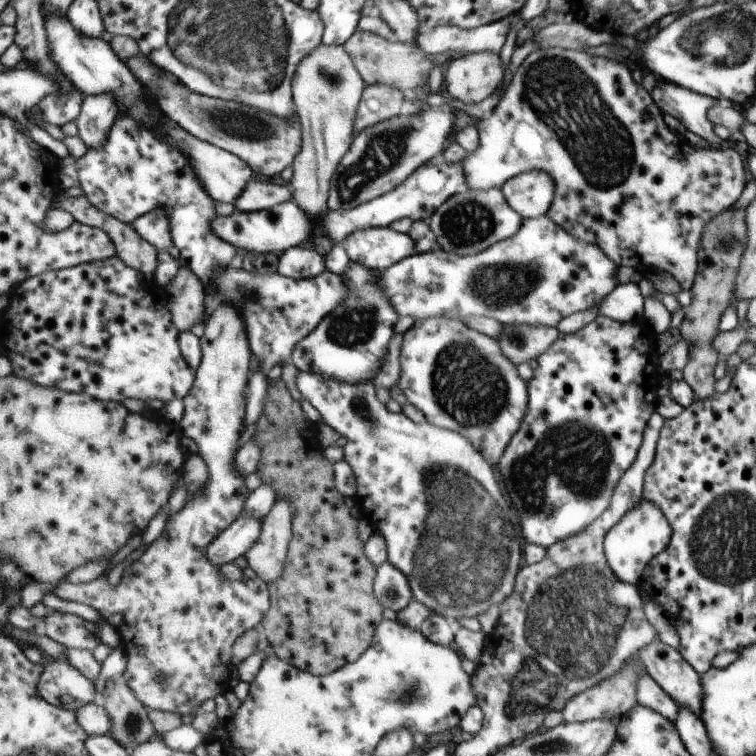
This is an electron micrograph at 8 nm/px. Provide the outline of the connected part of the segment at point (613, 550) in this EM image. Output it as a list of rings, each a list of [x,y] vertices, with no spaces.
[[[640,500],[638,506],[634,506],[622,520],[610,530],[606,536],[604,550],[612,570],[622,582],[636,585],[640,584],[647,566],[663,550],[666,550],[672,536],[672,528],[666,520],[660,508],[656,508],[648,500]]]

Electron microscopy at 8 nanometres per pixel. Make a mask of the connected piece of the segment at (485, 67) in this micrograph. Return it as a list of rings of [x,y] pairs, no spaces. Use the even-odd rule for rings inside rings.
[[[494,52],[468,53],[452,62],[443,69],[443,87],[452,98],[452,103],[478,103],[488,98],[496,86],[502,82],[504,70],[500,66],[500,58]]]

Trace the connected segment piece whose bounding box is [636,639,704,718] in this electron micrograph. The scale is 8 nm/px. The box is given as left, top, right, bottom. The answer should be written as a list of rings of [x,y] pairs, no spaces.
[[[657,639],[654,644],[640,649],[636,655],[638,660],[646,666],[648,674],[664,689],[668,696],[674,699],[679,708],[688,708],[692,714],[696,714],[698,718],[701,718],[702,705],[704,704],[702,676],[683,657],[683,654],[680,654],[678,649]]]

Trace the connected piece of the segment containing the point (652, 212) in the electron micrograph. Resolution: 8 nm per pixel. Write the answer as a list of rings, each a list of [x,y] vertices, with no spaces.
[[[548,47],[538,49],[529,54],[520,65],[520,68],[514,73],[514,78],[504,92],[504,96],[495,105],[490,114],[482,118],[475,127],[478,128],[480,144],[476,152],[469,152],[462,161],[462,170],[464,170],[464,180],[466,186],[472,190],[490,190],[490,188],[501,188],[507,180],[516,177],[520,173],[527,173],[532,170],[544,170],[552,174],[556,182],[556,196],[552,200],[552,206],[548,209],[548,218],[556,222],[560,228],[568,231],[574,238],[580,238],[584,242],[596,244],[604,254],[608,255],[618,267],[631,266],[642,270],[644,266],[652,270],[664,270],[676,278],[680,283],[681,290],[691,290],[694,286],[694,278],[698,274],[698,248],[702,238],[704,226],[718,216],[720,212],[728,210],[742,194],[744,184],[746,184],[746,172],[744,164],[738,156],[738,152],[728,147],[727,149],[692,148],[684,136],[678,136],[678,132],[668,130],[668,126],[662,120],[662,114],[658,106],[654,104],[655,100],[650,98],[650,94],[642,84],[636,84],[632,80],[630,70],[626,68],[624,62],[614,59],[593,56],[588,52],[580,50],[564,49],[562,47]]]

